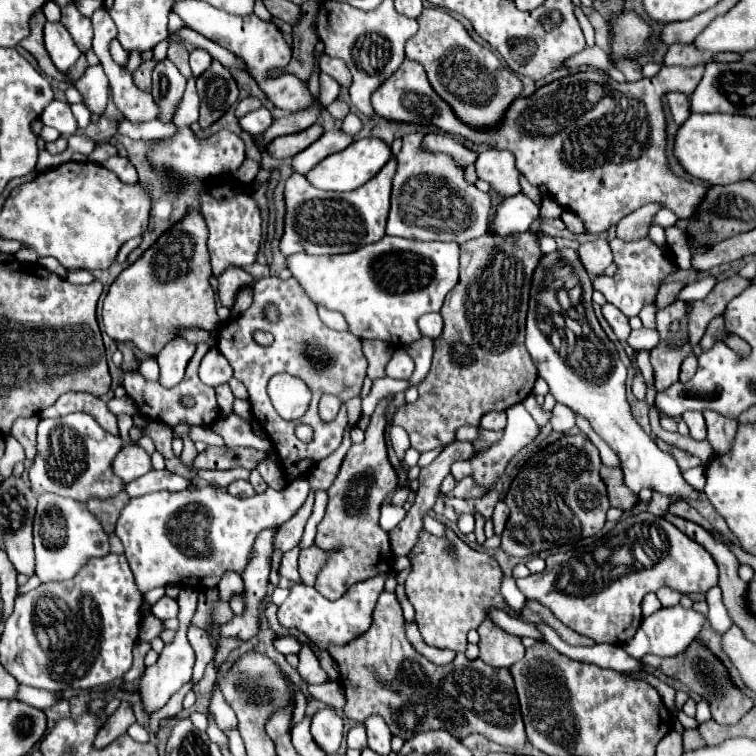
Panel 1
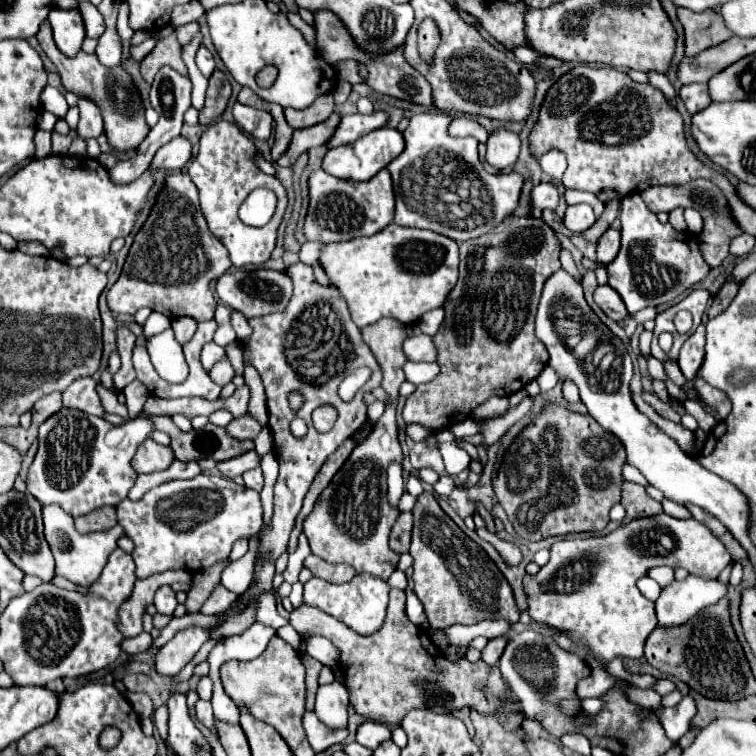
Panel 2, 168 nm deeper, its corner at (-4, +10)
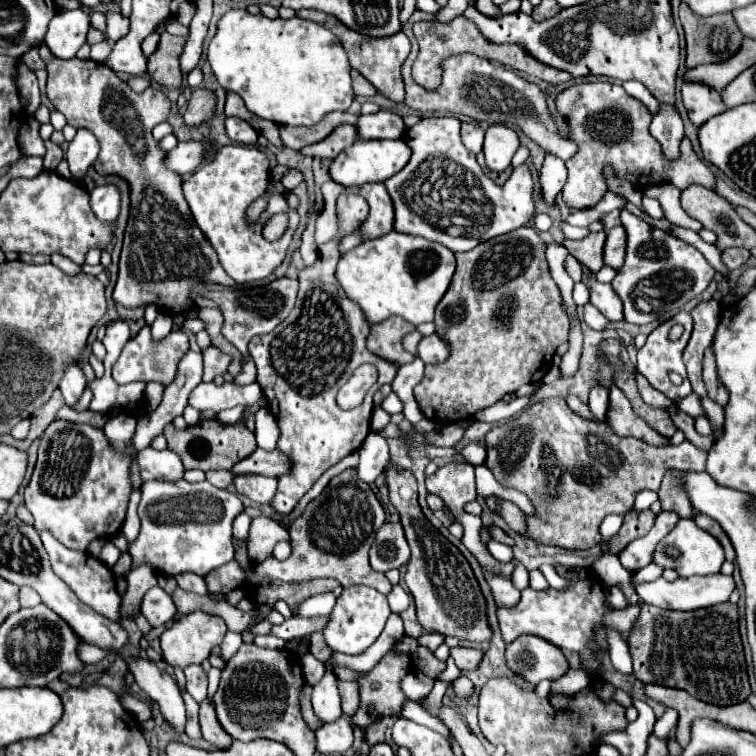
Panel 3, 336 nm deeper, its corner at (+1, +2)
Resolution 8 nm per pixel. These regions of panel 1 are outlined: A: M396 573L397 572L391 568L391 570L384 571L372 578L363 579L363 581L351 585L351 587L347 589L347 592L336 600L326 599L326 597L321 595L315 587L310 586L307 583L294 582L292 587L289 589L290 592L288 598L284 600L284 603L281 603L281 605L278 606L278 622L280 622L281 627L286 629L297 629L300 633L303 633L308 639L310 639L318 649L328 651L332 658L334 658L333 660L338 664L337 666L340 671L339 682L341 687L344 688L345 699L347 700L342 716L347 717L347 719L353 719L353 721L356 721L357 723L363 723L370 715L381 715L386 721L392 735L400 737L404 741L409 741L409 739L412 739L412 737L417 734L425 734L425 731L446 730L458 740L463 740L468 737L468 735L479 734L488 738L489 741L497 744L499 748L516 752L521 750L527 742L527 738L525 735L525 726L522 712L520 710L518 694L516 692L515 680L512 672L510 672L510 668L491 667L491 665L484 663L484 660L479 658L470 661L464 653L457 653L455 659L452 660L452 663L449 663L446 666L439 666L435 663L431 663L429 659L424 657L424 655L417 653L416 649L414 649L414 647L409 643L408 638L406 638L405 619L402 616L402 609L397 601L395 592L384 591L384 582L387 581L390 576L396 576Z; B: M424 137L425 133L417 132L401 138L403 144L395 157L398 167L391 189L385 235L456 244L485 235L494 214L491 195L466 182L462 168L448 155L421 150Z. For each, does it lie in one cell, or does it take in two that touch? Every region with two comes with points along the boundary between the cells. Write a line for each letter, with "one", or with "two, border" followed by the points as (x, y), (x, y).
A: two, border (384, 591), (376, 599), (367, 629), (346, 644), (331, 645), (327, 650)
B: one

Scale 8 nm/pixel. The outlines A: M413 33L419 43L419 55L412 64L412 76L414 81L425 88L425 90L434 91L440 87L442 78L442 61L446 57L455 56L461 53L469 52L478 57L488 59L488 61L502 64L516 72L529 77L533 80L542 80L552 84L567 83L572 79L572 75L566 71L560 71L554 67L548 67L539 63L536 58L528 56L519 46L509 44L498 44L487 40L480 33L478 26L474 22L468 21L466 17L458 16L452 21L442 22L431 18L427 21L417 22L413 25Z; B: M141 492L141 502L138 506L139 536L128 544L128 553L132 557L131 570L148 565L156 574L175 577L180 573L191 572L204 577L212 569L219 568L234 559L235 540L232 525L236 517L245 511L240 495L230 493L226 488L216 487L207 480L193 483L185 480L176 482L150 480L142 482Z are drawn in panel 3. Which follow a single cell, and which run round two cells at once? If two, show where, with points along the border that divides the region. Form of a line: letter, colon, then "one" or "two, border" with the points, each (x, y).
A: one
B: one

